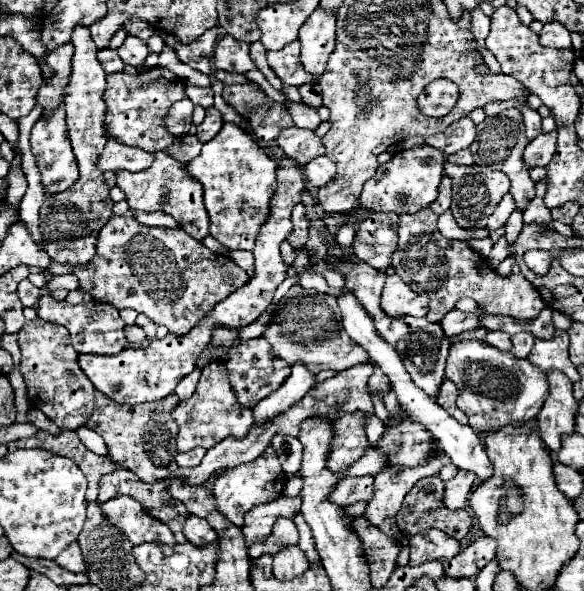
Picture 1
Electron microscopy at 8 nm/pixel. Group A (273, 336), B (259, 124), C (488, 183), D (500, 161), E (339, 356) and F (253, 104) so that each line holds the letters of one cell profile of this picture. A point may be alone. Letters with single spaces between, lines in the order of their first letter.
A E
B F
C
D

